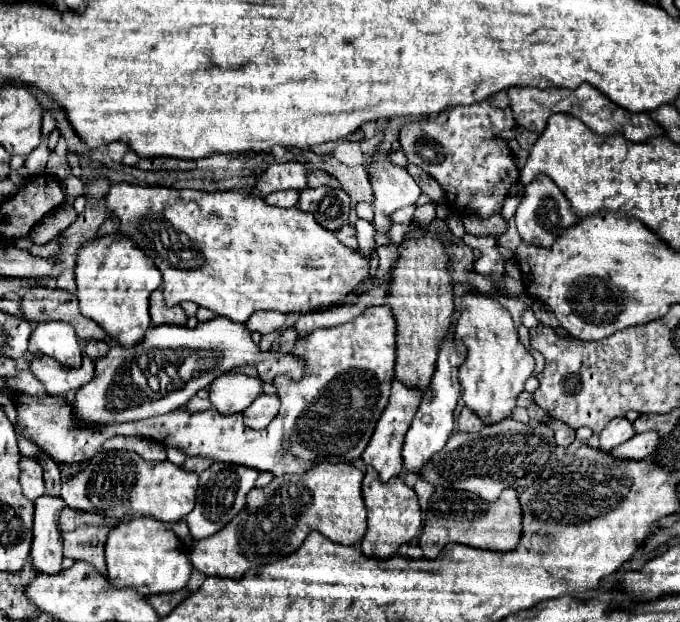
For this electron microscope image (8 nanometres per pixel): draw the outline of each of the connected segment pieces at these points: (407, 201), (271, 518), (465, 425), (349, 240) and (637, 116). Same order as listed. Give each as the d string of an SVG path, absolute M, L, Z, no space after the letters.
M378 153L376 161L368 163L374 189L374 225L378 231L388 233L392 227L392 213L414 205L420 197L420 187L404 167L392 165L388 153Z
M316 463L302 475L282 475L282 477L272 479L262 489L254 487L250 491L248 505L244 507L244 511L240 511L240 515L236 515L236 519L232 519L232 523L228 523L228 527L220 529L216 535L210 535L208 539L196 541L196 545L190 553L190 561L192 561L194 569L202 571L204 575L242 579L242 575L250 569L262 567L266 563L276 563L280 557L286 557L286 555L298 551L310 531L320 531L334 543L354 545L356 541L362 539L362 535L366 531L366 507L364 507L362 491L360 491L362 477L364 477L362 471L352 465Z
M464 407L460 413L460 419L458 419L458 427L460 427L460 431L480 431L484 427L484 423L480 423L480 419L476 419L476 415L472 415L472 411L468 411L468 407Z
M344 225L340 231L336 231L336 237L346 245L346 247L358 247L356 243L356 229L350 227L350 225Z
M584 83L578 89L558 89L558 87L548 87L548 89L538 89L538 87L512 87L508 89L510 97L510 109L514 113L516 125L526 129L526 131L536 131L540 133L546 127L546 121L554 113L570 113L578 117L582 123L586 123L594 133L610 135L610 133L622 133L630 141L646 141L650 137L662 135L662 129L658 123L654 123L648 113L632 113L616 103L612 103L604 93L596 91L592 85Z

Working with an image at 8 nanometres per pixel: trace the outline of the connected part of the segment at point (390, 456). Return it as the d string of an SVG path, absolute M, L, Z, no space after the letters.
M392 381L392 393L390 393L390 401L384 409L384 415L380 415L378 423L376 423L376 431L368 443L368 447L364 449L364 455L362 455L362 461L370 467L374 467L380 475L380 481L388 481L396 475L400 475L402 467L400 467L400 455L402 455L402 443L404 443L404 435L418 411L418 405L420 405L420 399L422 399L422 393L420 391L414 391L410 387L406 387L404 383L400 381Z

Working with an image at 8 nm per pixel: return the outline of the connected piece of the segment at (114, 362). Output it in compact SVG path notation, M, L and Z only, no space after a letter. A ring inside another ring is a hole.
M214 317L206 323L198 323L194 329L178 325L152 327L138 345L130 349L112 347L106 357L96 361L96 375L86 383L86 387L76 391L72 413L76 421L88 427L148 419L152 415L184 407L196 391L206 389L218 375L244 365L254 365L258 377L268 383L276 379L276 375L288 375L292 381L300 381L304 377L304 363L300 363L298 355L260 351L260 347L250 339L246 325L226 317Z

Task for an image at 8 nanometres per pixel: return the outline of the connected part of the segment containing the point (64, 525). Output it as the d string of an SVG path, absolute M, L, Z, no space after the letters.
M64 507L64 511L60 513L60 529L62 531L74 531L76 529L76 511L70 509L70 507Z

